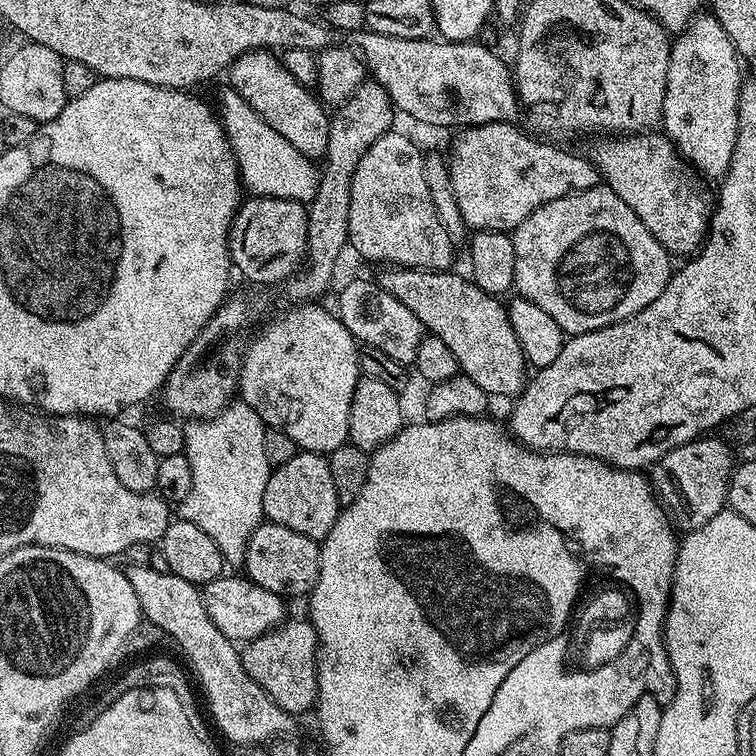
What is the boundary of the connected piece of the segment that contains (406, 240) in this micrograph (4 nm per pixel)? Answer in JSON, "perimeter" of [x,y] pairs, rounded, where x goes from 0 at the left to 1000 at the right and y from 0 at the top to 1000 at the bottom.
{"perimeter":[[[515,172],[505,183],[500,183],[500,188],[495,188],[489,198],[479,204],[479,214],[474,214],[474,225],[468,225],[468,241],[463,246],[460,320],[464,332],[471,332],[481,344],[508,349],[503,352],[567,354],[571,360],[586,360],[599,353],[598,343],[604,329],[570,266],[560,224],[562,202],[542,181],[524,173]]]}

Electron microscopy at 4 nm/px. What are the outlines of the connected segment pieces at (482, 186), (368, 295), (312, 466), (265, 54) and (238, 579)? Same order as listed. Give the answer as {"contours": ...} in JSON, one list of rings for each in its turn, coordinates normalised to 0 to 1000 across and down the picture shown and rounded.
{"contours":[[[[677,161],[620,167],[604,179],[608,181],[598,190],[598,206],[591,208],[595,239],[601,246],[601,262],[620,303],[676,308],[687,296],[696,294],[706,278],[755,254],[787,249],[795,242],[794,229],[776,205],[761,206],[746,193],[710,183],[697,173],[687,175],[683,167]]],[[[496,369],[463,372],[450,386],[447,417],[458,437],[463,437],[478,456],[500,458],[500,463],[516,468],[516,474],[537,484],[549,483],[556,454],[563,443],[561,429],[553,426],[542,405],[532,405],[532,399],[526,399],[526,394]]],[[[397,595],[389,606],[384,606],[384,611],[361,619],[352,638],[352,653],[347,653],[347,669],[351,684],[358,692],[394,701],[394,706],[405,706],[405,712],[411,714],[427,716],[450,684],[452,671],[433,602]]],[[[340,66],[320,71],[306,85],[306,95],[304,115],[320,124],[337,152],[345,153],[358,169],[368,172],[368,177],[373,177],[373,183],[378,183],[378,188],[384,188],[384,193],[389,193],[389,198],[399,205],[409,209],[427,208],[437,183],[435,149],[415,126],[414,118],[401,116],[394,103],[378,93],[374,78],[364,67]]],[[[298,759],[286,767],[269,774],[267,787],[272,812],[278,812],[278,823],[299,839],[299,844],[308,849],[327,849],[341,844],[347,839],[370,829],[378,819],[377,790],[362,786],[357,780],[347,780],[335,767],[321,759],[306,762]]]]}

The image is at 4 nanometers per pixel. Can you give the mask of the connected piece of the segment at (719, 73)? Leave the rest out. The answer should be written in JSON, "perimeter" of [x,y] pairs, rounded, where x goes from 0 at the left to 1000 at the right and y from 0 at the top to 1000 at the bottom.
{"perimeter":[[[940,19],[922,20],[907,41],[889,53],[876,175],[927,234],[938,233],[943,241],[963,228],[971,188],[976,183],[979,85],[981,79],[974,73],[966,45],[955,40]]]}

